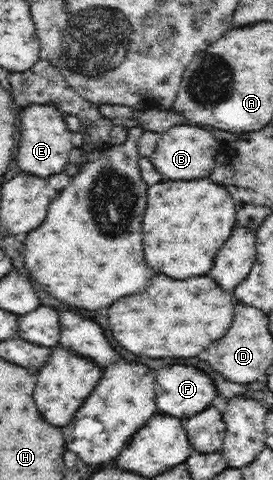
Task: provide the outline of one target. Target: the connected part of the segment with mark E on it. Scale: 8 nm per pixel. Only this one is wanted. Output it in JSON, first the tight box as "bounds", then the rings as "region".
{"bounds":[17,105,73,178],"region":[[[55,105],[27,106],[21,114],[21,144],[17,154],[17,166],[41,178],[59,174],[69,164],[69,153],[73,148],[71,130],[67,127],[65,116]]]}

